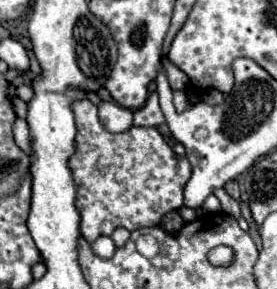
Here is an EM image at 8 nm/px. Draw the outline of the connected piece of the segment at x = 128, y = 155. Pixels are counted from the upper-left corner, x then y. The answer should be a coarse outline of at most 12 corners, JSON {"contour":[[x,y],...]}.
{"contour":[[74,103],[80,233],[160,225],[192,175],[154,127]]}

